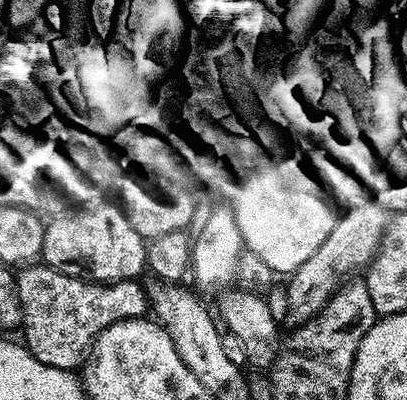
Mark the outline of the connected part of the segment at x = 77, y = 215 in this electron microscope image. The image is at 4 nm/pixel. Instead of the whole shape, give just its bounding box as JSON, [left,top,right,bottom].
[41,202,147,283]

